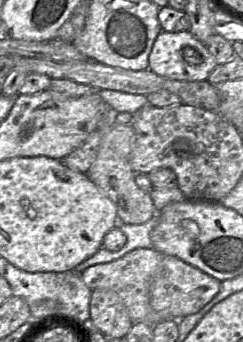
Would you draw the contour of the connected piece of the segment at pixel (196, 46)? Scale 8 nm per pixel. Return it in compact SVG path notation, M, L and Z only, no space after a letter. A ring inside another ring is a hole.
M161 31L156 37L148 58L149 67L154 73L174 80L203 81L218 65L206 45L190 31Z

